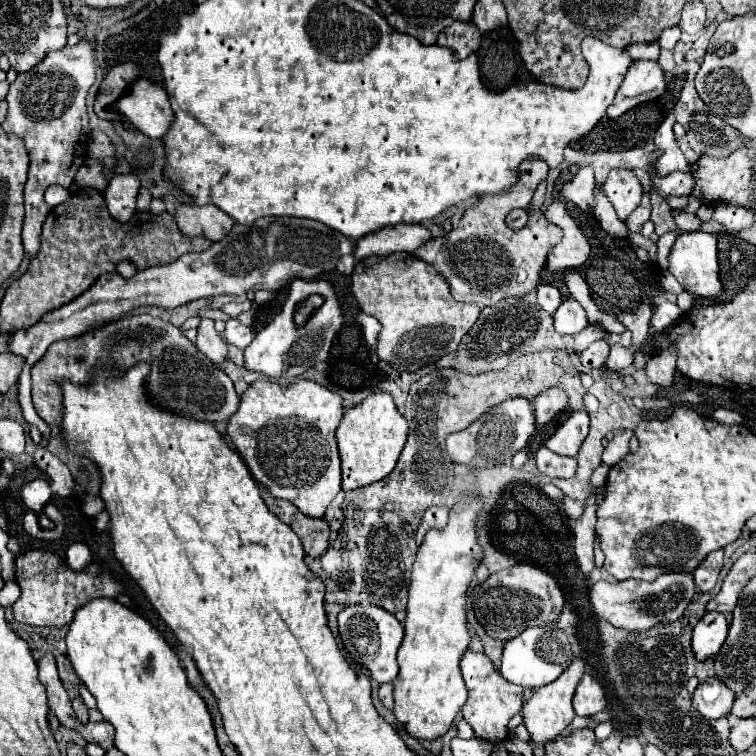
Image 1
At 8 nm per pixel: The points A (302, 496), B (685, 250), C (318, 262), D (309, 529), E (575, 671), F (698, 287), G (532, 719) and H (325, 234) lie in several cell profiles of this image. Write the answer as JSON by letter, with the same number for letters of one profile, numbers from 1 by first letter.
{"A":1,"B":2,"C":3,"D":4,"E":5,"F":2,"G":5,"H":3}

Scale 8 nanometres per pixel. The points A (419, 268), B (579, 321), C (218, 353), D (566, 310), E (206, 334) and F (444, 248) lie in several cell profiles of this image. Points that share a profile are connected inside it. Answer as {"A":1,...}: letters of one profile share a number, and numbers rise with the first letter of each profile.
{"A":1,"B":2,"C":3,"D":2,"E":3,"F":4}

